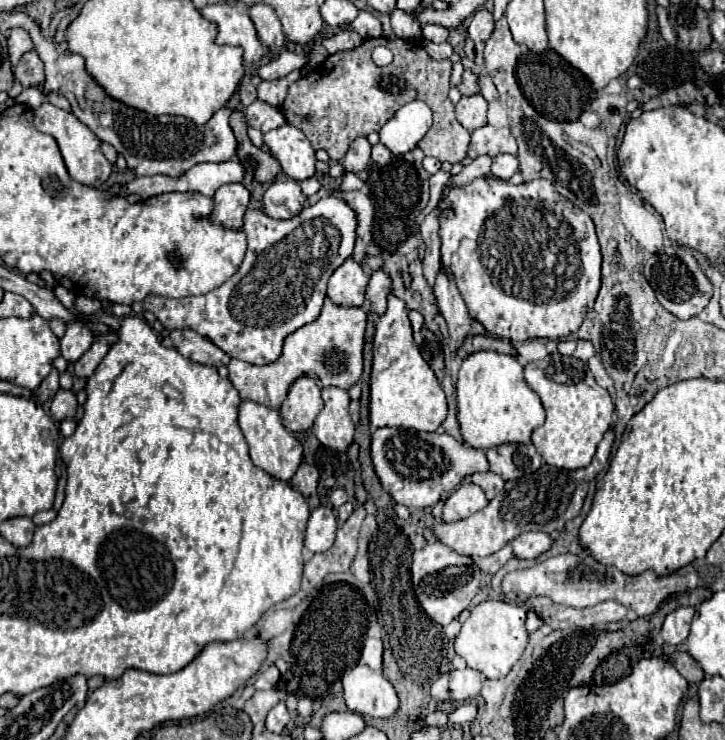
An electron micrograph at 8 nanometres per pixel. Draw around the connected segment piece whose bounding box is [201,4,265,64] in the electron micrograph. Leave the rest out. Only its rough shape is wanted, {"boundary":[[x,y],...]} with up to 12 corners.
{"boundary":[[213,4],[201,16],[217,24],[217,44],[241,46],[253,64],[265,54],[247,12]]}

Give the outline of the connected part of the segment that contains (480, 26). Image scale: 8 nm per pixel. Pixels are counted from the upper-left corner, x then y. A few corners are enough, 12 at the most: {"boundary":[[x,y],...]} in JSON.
{"boundary":[[485,8],[473,12],[467,36],[485,42],[493,34],[493,14]]}

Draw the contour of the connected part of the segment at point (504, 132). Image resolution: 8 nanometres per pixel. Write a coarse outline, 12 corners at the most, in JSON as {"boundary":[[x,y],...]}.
{"boundary":[[483,126],[471,134],[469,158],[517,154],[511,130]]}

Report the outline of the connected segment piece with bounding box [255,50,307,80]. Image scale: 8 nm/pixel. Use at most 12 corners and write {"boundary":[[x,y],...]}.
{"boundary":[[283,50],[255,72],[263,80],[287,76],[307,64],[307,56]]}

